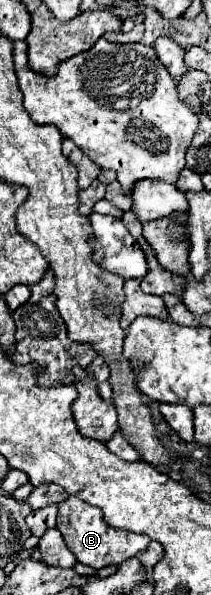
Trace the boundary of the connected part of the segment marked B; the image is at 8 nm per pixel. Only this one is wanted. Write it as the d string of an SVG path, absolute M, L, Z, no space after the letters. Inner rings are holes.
M69 496L59 504L59 516L57 516L57 530L61 532L67 548L75 554L75 558L91 566L95 570L111 564L121 564L129 558L133 558L137 552L145 550L145 546L151 542L149 536L145 534L135 534L135 532L125 532L117 528L109 528L107 522L101 516L101 510L95 506L89 506L87 502L79 500L77 496Z

